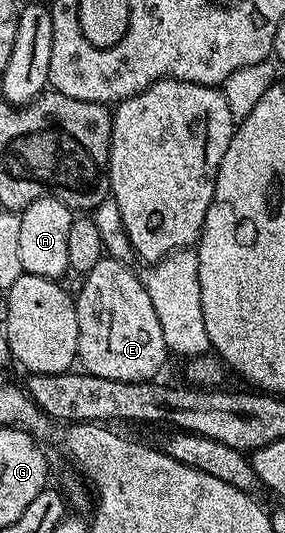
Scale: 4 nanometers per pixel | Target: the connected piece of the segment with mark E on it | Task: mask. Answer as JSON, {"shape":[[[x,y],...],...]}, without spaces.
{"shape":[[[104,256],[82,279],[83,287],[75,298],[77,332],[79,333],[79,357],[82,369],[93,376],[105,376],[105,380],[145,382],[155,374],[169,358],[165,336],[161,332],[161,320],[153,312],[153,300],[145,292],[142,277],[127,267],[126,261]]]}

